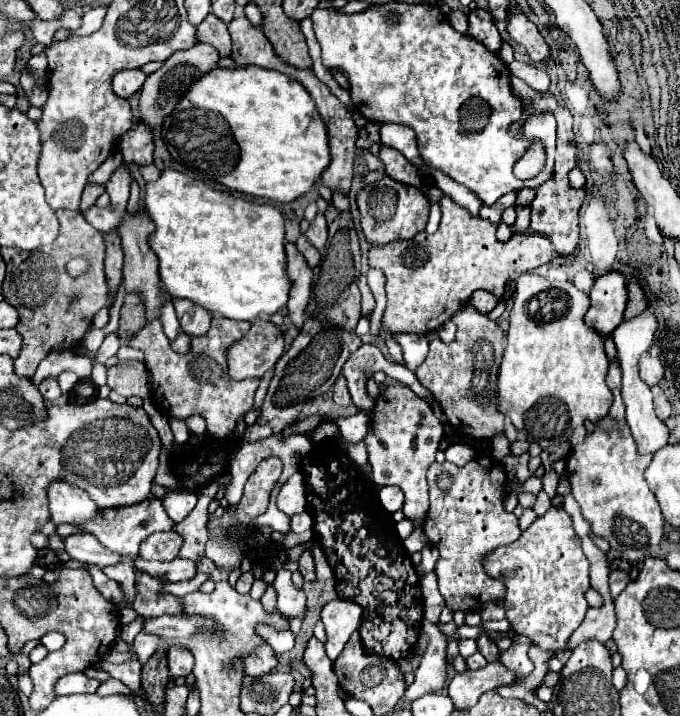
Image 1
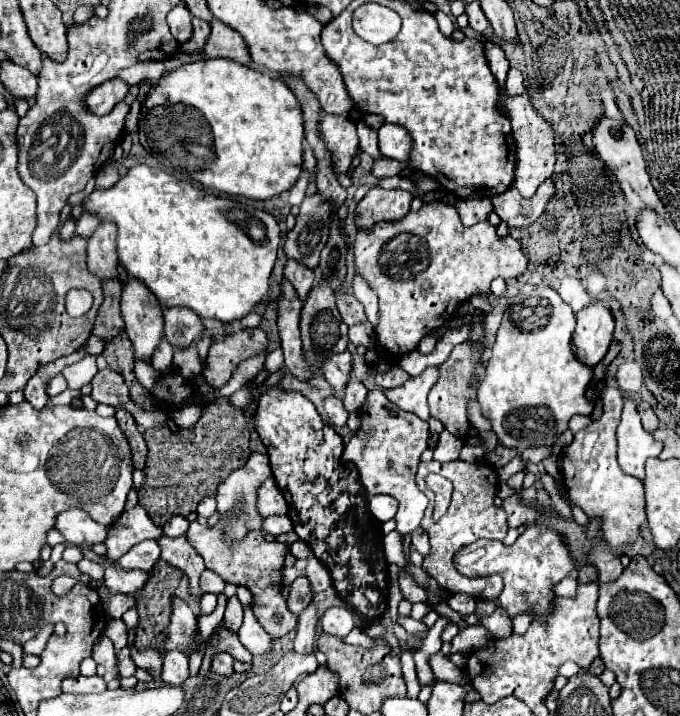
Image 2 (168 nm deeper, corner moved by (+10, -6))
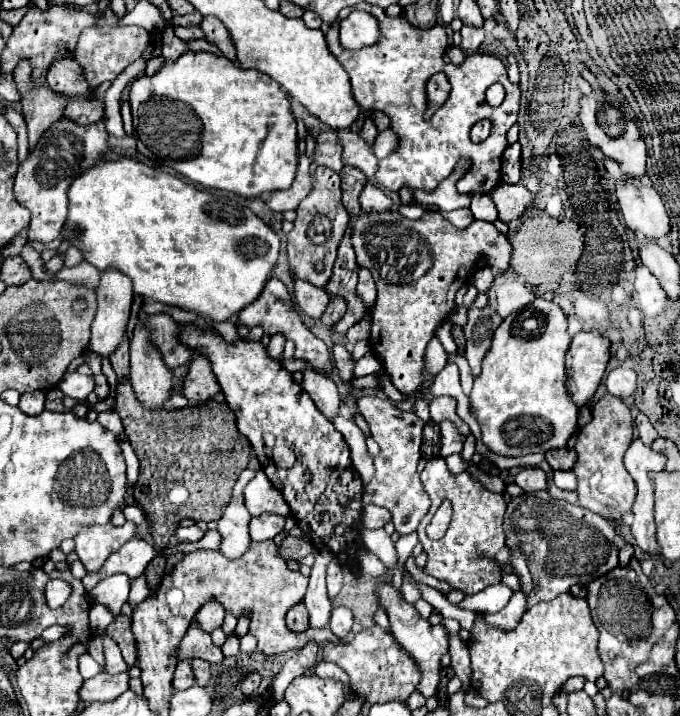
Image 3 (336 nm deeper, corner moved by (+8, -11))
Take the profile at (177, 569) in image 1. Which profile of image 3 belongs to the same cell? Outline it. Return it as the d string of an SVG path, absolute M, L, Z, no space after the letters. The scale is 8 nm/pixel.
M91 604L89 608L89 624L91 630L97 634L103 634L105 628L113 622L113 614L103 604Z

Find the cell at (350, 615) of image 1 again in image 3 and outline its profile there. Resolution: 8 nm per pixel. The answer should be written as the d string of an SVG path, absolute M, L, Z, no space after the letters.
M339 606L339 608L333 608L331 612L331 622L329 622L329 628L335 636L339 638L345 638L349 632L351 632L351 626L353 626L353 614L349 608L345 606Z

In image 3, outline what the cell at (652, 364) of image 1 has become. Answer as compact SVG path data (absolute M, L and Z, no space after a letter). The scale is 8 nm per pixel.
M619 366L619 368L613 368L607 374L605 386L607 386L609 394L625 400L625 398L629 398L635 392L635 386L637 386L635 382L637 382L635 372L629 366Z

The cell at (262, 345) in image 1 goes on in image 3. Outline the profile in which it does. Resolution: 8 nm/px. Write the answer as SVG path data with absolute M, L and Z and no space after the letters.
M195 356L189 362L189 372L183 378L183 396L195 404L195 402L205 402L209 398L215 398L215 394L221 392L215 374L211 372L211 364L203 356Z

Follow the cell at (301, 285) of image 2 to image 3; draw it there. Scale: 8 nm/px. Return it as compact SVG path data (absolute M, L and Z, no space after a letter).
M295 280L295 300L297 300L297 306L311 318L321 318L327 304L331 302L325 290L315 288L313 284L303 280Z

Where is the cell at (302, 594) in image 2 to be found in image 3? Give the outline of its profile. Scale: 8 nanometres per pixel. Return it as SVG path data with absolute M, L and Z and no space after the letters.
M301 602L301 604L295 604L295 606L287 612L287 626L289 626L291 630L295 630L295 632L305 632L305 630L309 628L307 620L309 620L309 616L307 616L307 608L305 608L303 602Z

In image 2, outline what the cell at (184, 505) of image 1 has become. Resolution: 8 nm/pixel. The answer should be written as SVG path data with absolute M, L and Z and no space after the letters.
M173 515L173 519L169 519L169 521L163 523L163 533L165 533L167 537L179 537L179 535L183 535L183 533L187 531L187 527L189 527L187 517L183 517L183 515Z

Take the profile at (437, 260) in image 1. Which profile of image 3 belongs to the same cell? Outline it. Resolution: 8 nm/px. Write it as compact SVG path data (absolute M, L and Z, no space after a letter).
M397 210L349 218L357 264L371 272L377 286L369 346L383 362L383 370L389 374L393 386L409 396L409 400L397 404L397 408L413 412L413 402L429 394L419 392L421 384L429 380L423 372L425 348L435 336L437 326L453 312L457 290L467 282L477 262L491 266L493 272L505 272L509 268L511 244L491 222L473 220L473 224L459 230L439 212L425 212L421 220L407 220Z

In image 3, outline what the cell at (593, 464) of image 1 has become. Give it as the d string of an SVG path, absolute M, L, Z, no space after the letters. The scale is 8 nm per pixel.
M605 394L595 406L593 406L593 420L577 434L575 450L577 450L577 464L573 472L579 480L579 504L591 512L597 512L605 518L609 518L611 512L617 512L623 516L631 510L635 502L635 482L629 476L629 472L623 466L623 452L627 450L627 444L633 440L633 418L627 408L627 404L621 398L615 398L611 394Z

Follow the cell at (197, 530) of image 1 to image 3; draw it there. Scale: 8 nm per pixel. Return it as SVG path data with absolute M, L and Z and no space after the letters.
M195 622L189 626L187 634L183 636L183 644L179 644L179 660L191 660L191 656L199 656L211 664L223 662L223 652L219 646L211 642L211 636L203 632Z

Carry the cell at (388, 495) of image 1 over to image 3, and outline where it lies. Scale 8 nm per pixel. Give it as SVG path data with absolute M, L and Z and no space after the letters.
M367 504L363 508L363 514L361 514L363 528L369 528L369 530L383 528L387 520L391 520L391 514L387 512L387 508L381 508L381 506L375 506L375 504Z

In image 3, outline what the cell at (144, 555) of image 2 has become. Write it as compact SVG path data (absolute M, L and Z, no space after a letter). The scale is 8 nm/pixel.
M113 574L105 580L101 580L91 592L91 600L107 606L113 616L119 616L121 606L127 602L129 594L129 576L125 574Z

